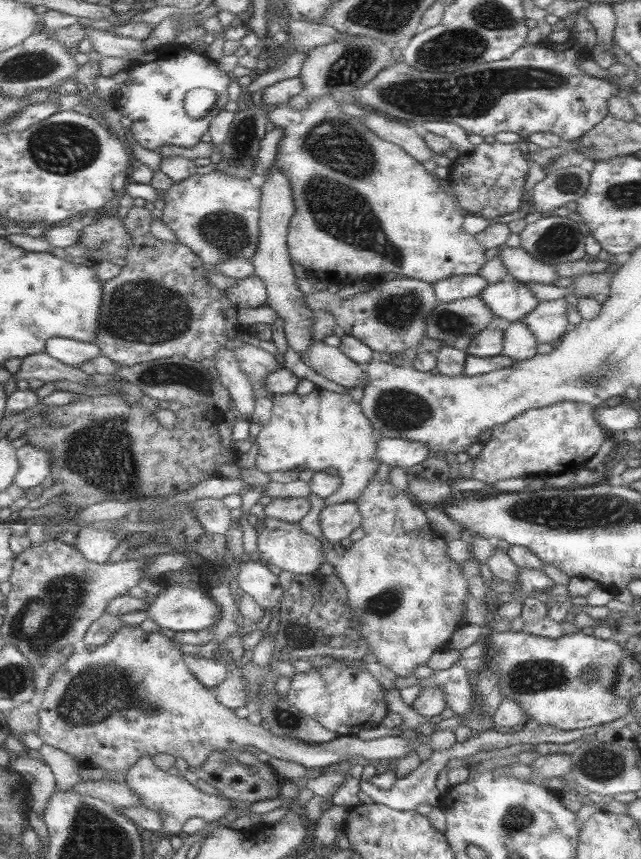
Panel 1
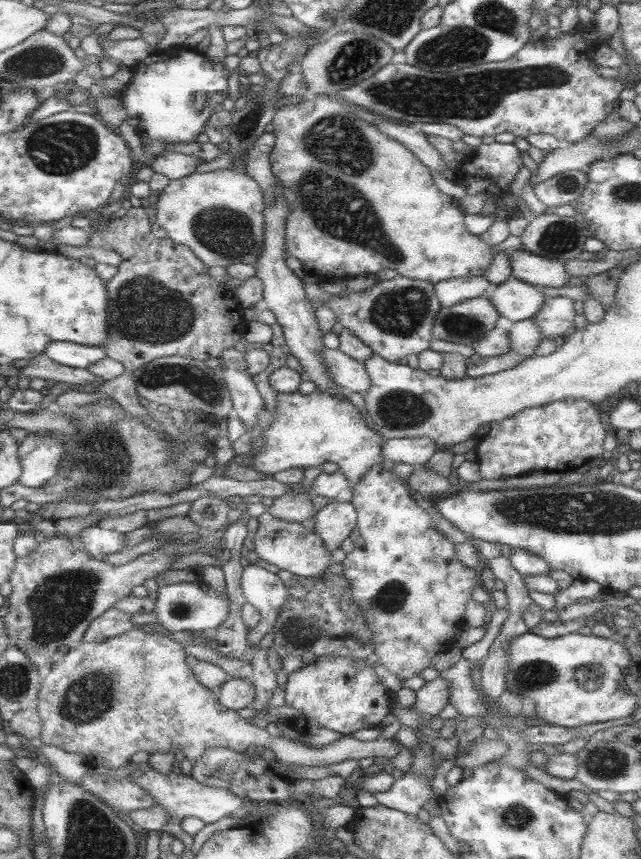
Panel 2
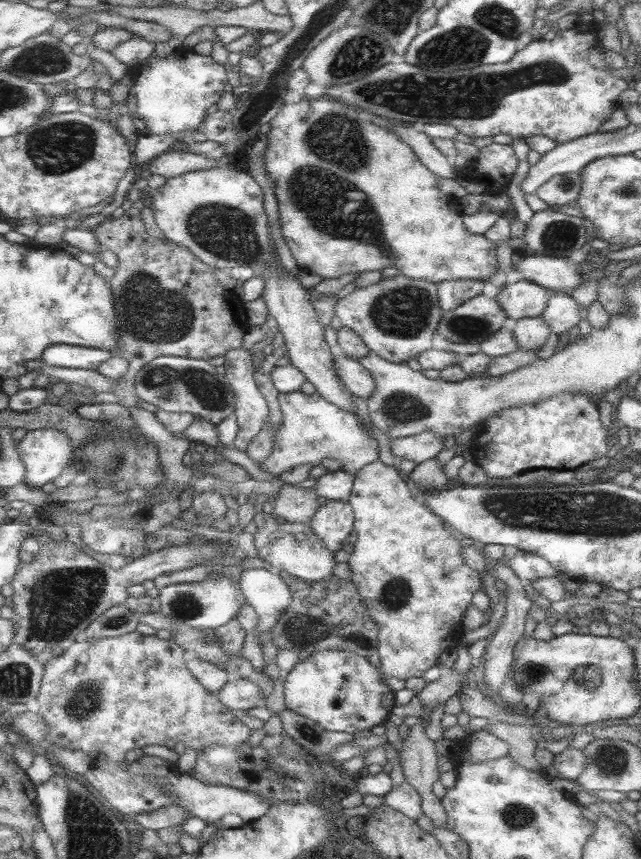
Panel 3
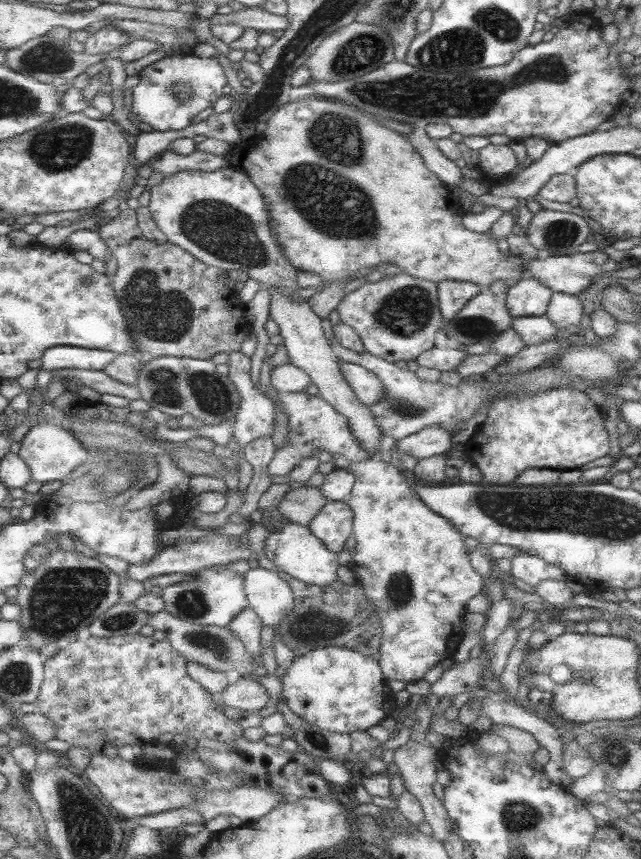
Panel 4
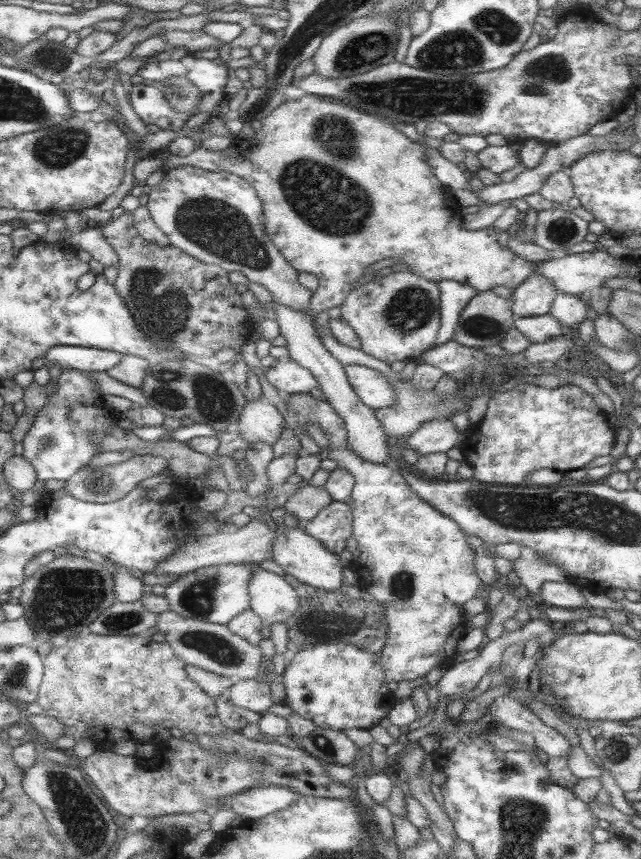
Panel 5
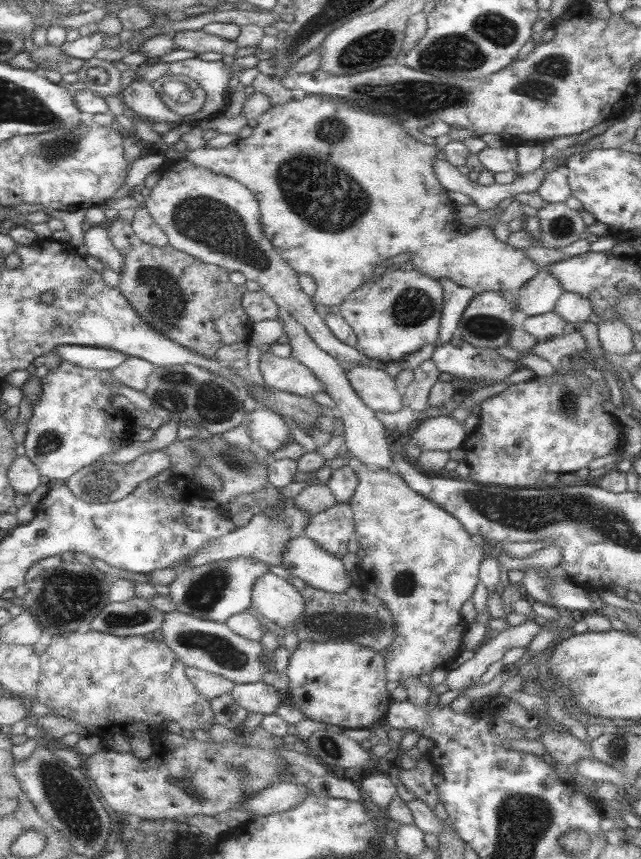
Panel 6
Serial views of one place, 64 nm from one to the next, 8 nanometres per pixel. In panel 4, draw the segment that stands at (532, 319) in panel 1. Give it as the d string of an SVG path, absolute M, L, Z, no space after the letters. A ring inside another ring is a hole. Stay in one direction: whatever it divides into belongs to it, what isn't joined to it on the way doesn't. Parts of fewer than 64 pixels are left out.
M553 292L549 306L545 310L547 320L557 328L557 332L569 326L577 326L581 314L583 314L583 306L577 300L577 296L563 292Z

